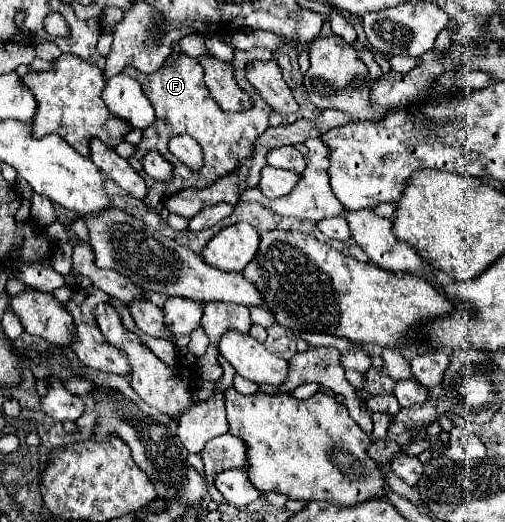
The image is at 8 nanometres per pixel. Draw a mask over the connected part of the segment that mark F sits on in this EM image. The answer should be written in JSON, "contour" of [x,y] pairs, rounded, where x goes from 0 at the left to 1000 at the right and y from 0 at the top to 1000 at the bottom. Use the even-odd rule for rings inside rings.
{"contour":[[[503,90],[495,98],[463,94],[463,148],[467,148],[471,163],[503,193],[503,209],[491,209],[487,216],[448,216],[448,213],[440,213],[432,205],[432,197],[416,186],[412,167],[404,163],[404,132],[400,132],[396,117],[380,113],[364,102],[356,102],[349,113],[329,113],[329,121],[297,144],[277,140],[277,136],[257,132],[257,128],[250,132],[250,140],[277,159],[281,174],[289,178],[301,205],[309,209],[309,236],[285,251],[281,274],[269,278],[269,297],[261,297],[253,305],[253,312],[269,324],[269,330],[283,339],[289,354],[293,354],[293,374],[285,381],[289,397],[309,397],[321,377],[345,374],[360,362],[408,358],[408,354],[424,351],[432,339],[444,339],[448,331],[459,331],[471,320],[471,308],[479,308],[479,301],[495,301],[495,285],[499,285],[507,262],[519,259],[519,251],[531,247],[531,220],[539,216],[539,209],[523,197],[515,178],[483,146],[487,125],[503,113],[539,113],[539,98],[535,94],[515,94],[515,90]],[[356,255],[376,259],[404,285],[404,339],[388,339],[360,308],[352,308],[333,289],[333,266],[341,259],[356,259]],[[289,289],[313,289],[329,308],[341,312],[341,320],[345,320],[341,335],[345,339],[337,347],[329,347],[329,351],[309,347],[309,343],[301,343],[287,330],[281,330],[277,307],[289,297]]]}

